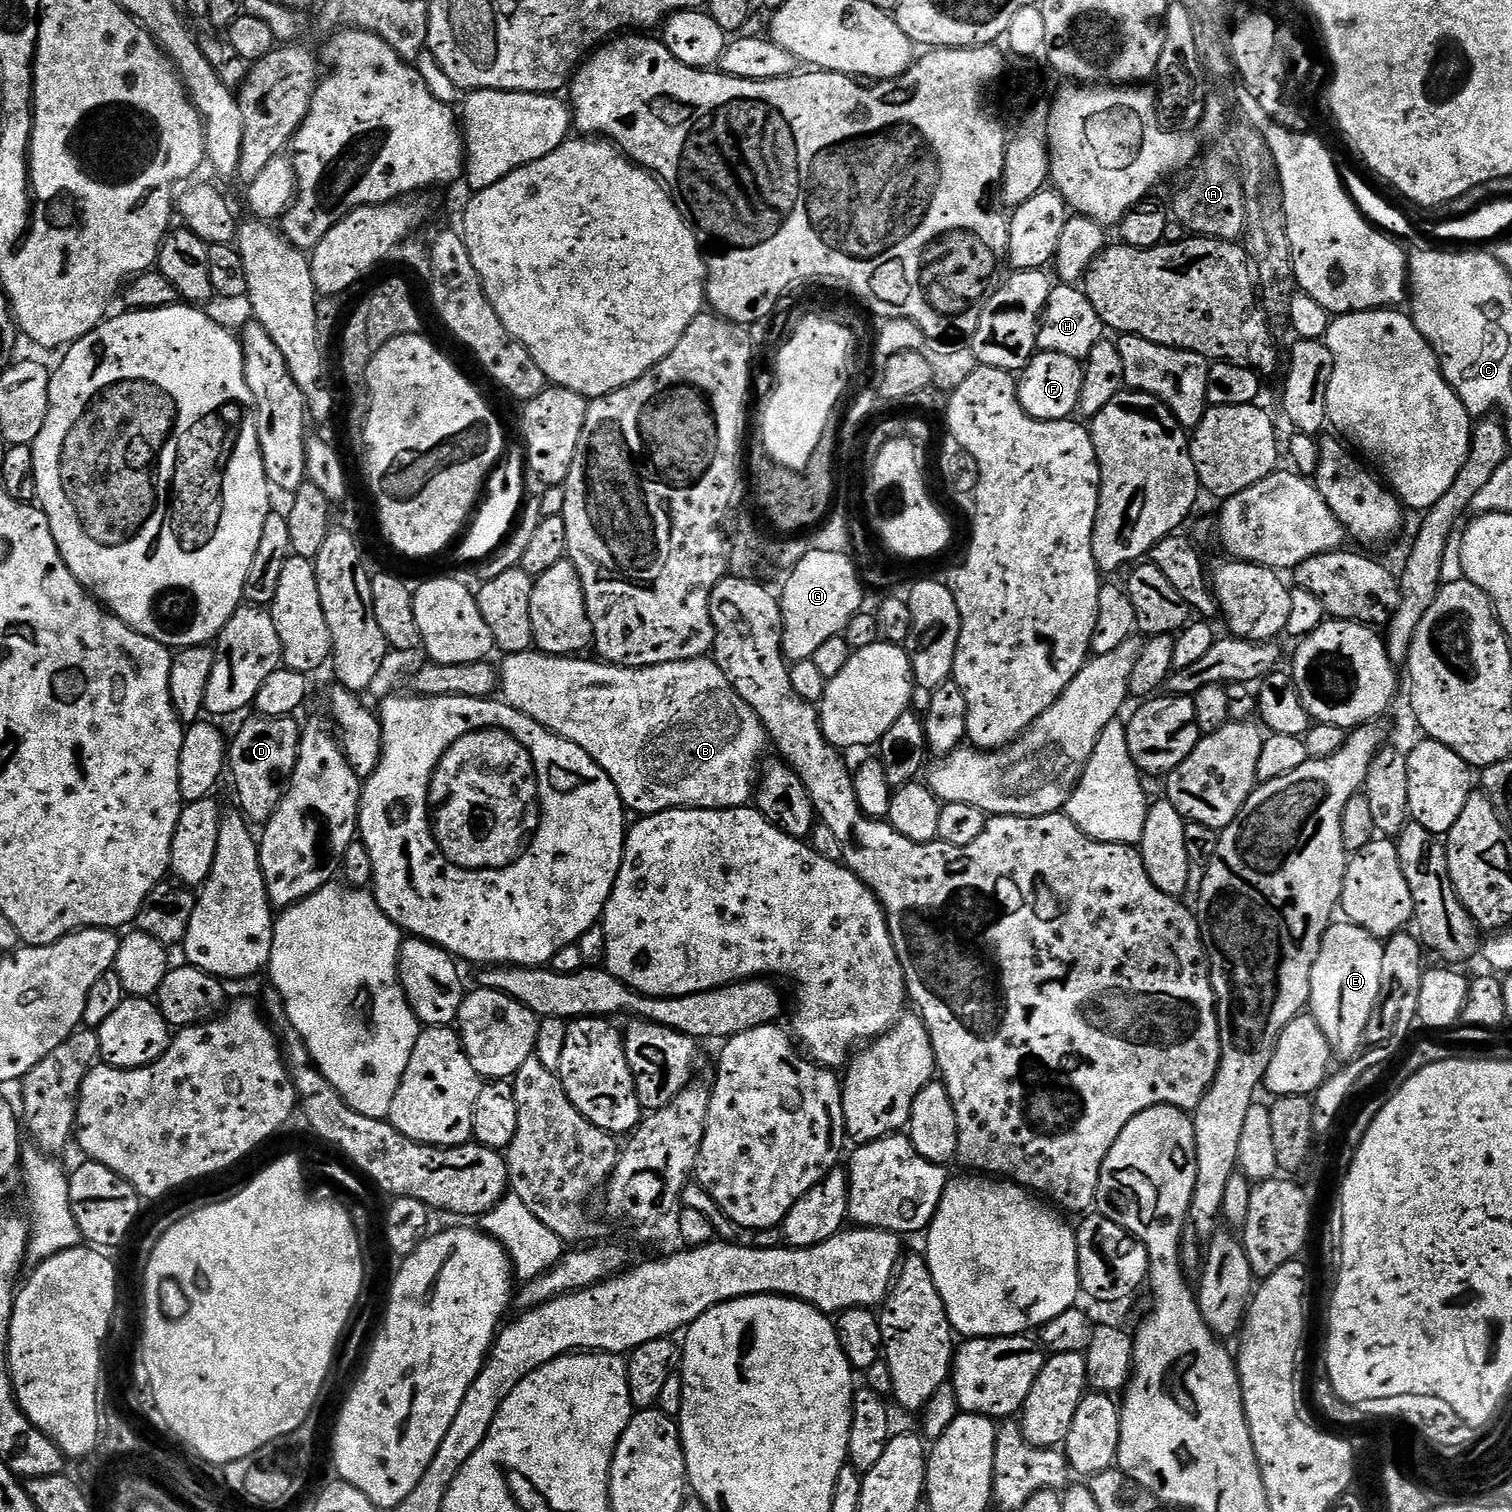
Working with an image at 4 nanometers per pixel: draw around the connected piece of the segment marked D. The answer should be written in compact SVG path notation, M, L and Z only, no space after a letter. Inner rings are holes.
M252 714L237 730L236 737L231 737L226 768L230 776L232 772L232 784L240 799L239 811L253 825L267 824L268 819L280 809L282 798L292 781L294 766L298 762L301 731L301 721L296 721L292 716Z

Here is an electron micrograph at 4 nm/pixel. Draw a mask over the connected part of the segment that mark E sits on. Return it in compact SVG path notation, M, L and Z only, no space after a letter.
M1329 924L1314 962L1310 978L1312 993L1308 999L1310 1014L1326 1034L1333 1057L1348 1062L1361 1051L1364 1031L1378 1002L1378 986L1382 982L1384 945L1357 924Z

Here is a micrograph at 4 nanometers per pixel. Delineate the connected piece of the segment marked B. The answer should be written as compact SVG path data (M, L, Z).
M539 650L513 652L505 655L503 659L504 665L501 663L498 668L498 692L504 703L534 718L534 722L538 722L549 732L582 746L582 750L586 750L586 754L590 754L590 758L594 758L594 762L598 762L598 766L606 770L610 782L614 782L622 798L625 809L632 811L633 808L634 811L640 812L636 814L651 814L665 812L671 808L743 808L753 799L758 773L762 768L762 757L765 755L764 747L769 747L770 741L758 714L754 714L750 706L746 706L744 699L736 693L734 686L730 686L726 674L714 659L666 662L649 668L619 668L616 664L597 662L595 659L592 661L571 656L551 656Z

